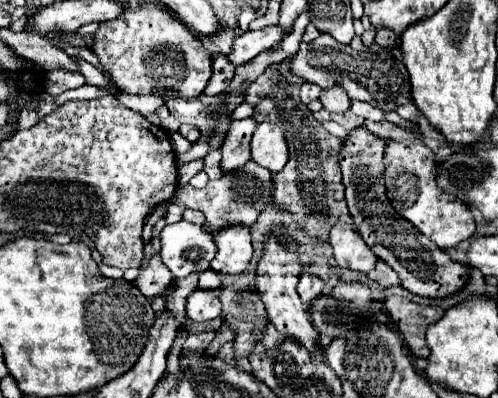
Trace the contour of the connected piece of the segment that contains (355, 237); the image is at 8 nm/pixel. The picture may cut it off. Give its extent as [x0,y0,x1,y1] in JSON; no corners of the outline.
[330,220,378,274]

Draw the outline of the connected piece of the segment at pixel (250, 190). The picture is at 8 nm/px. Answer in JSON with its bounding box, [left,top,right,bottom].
[166,162,274,230]

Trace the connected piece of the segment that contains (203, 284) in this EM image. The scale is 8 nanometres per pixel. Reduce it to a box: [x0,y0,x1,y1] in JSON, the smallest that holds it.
[200,270,220,290]

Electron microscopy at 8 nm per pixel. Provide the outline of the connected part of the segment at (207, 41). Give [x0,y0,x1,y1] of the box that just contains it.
[198,28,240,56]

